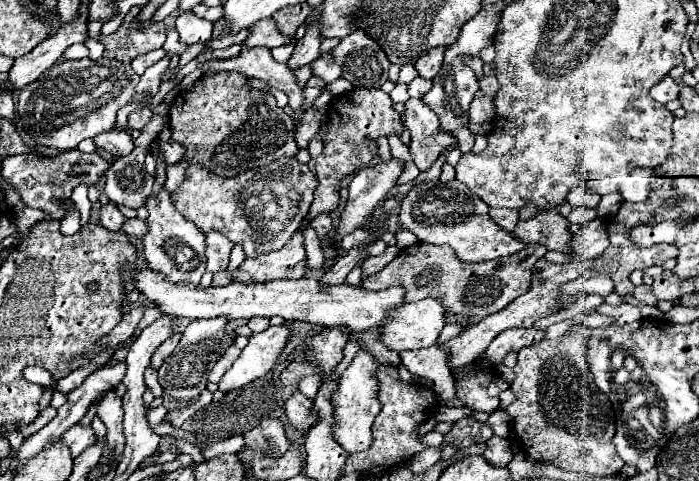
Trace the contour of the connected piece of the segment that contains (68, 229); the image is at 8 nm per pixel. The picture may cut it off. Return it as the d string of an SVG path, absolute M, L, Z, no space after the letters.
M67 202L67 216L60 221L60 232L66 236L75 234L81 227L80 213L73 202Z

